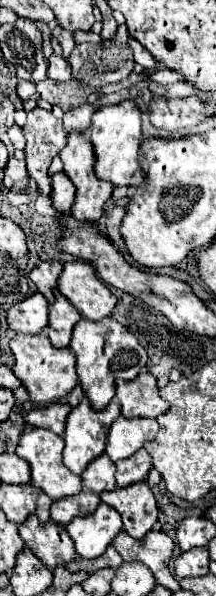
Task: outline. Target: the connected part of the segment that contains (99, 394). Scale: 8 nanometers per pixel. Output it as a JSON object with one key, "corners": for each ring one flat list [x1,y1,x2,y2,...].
{"corners":[[105,317,103,321,85,321,81,319,73,329,71,339,71,351,77,359,77,375,79,383,91,401,91,407,101,411,109,405,109,401,115,397,115,379,133,379,139,375,139,371,147,363,147,353,139,345,133,333,129,333,121,323,117,323,113,317]]}

